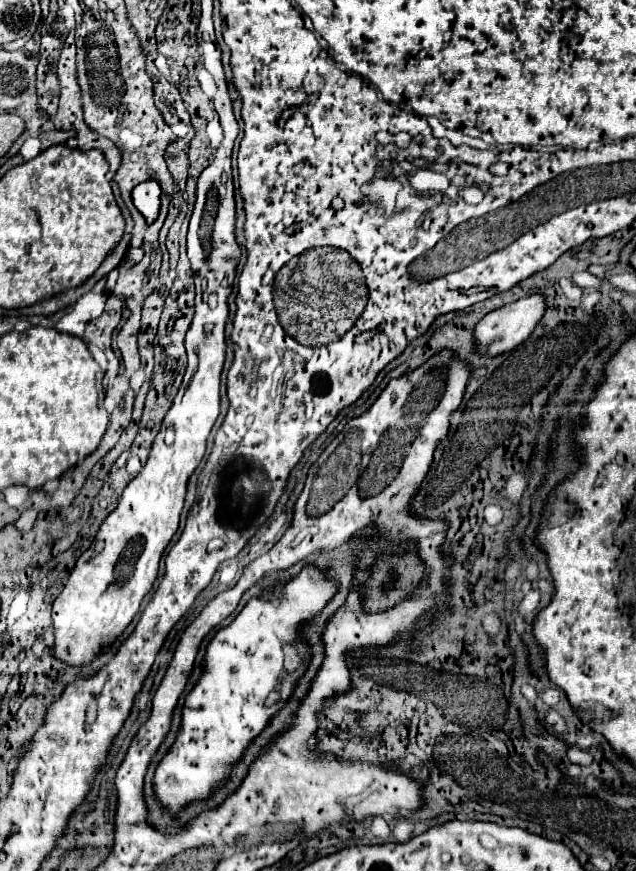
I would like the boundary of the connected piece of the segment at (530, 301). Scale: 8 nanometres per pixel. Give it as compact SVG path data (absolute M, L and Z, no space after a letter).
M535 293L535 295L529 295L525 299L519 299L519 301L513 301L513 303L507 303L491 313L487 313L479 325L475 327L475 341L479 343L479 351L485 351L487 355L495 357L495 355L501 355L517 345L521 345L535 329L535 325L541 321L543 313L547 309L547 299L545 295L541 293Z

